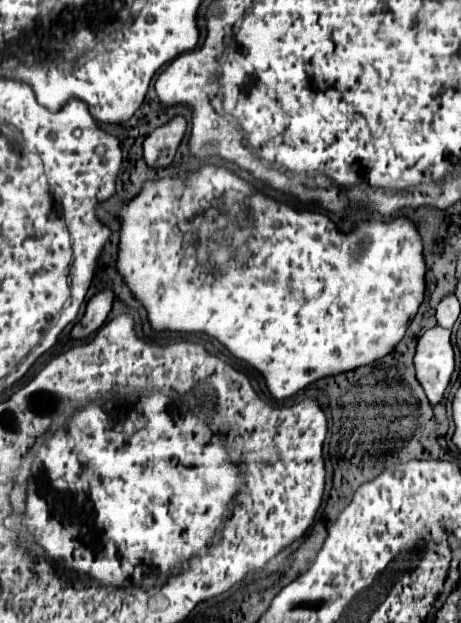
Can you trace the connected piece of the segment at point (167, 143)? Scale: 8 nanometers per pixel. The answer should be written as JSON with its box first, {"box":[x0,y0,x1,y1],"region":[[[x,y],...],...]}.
{"box":[144,117,186,169],"region":[[[174,117],[170,123],[154,129],[144,141],[144,163],[152,169],[168,167],[178,151],[184,131],[186,121],[182,117]]]}

